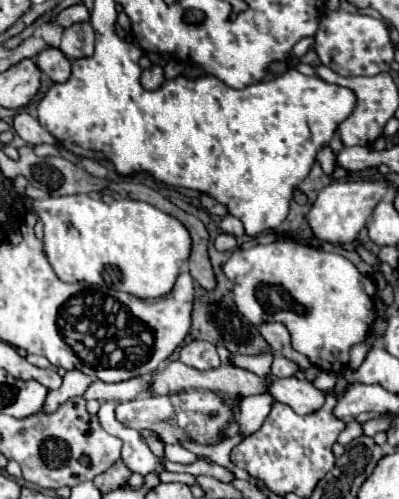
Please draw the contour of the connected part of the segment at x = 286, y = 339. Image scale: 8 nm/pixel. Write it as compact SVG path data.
M265 323L259 327L261 335L265 337L265 341L271 345L271 349L287 359L291 359L293 363L297 363L303 371L311 367L309 359L301 353L297 353L293 347L291 347L291 337L289 337L289 331L281 325L281 323Z

